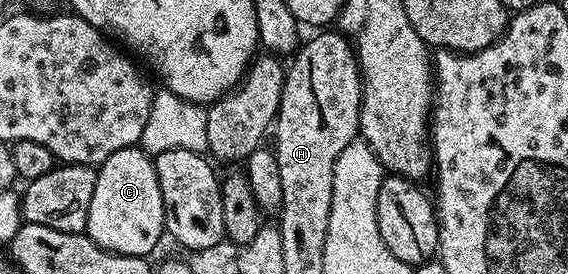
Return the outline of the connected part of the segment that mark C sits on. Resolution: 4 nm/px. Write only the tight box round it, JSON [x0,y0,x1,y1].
[86,145,165,258]

